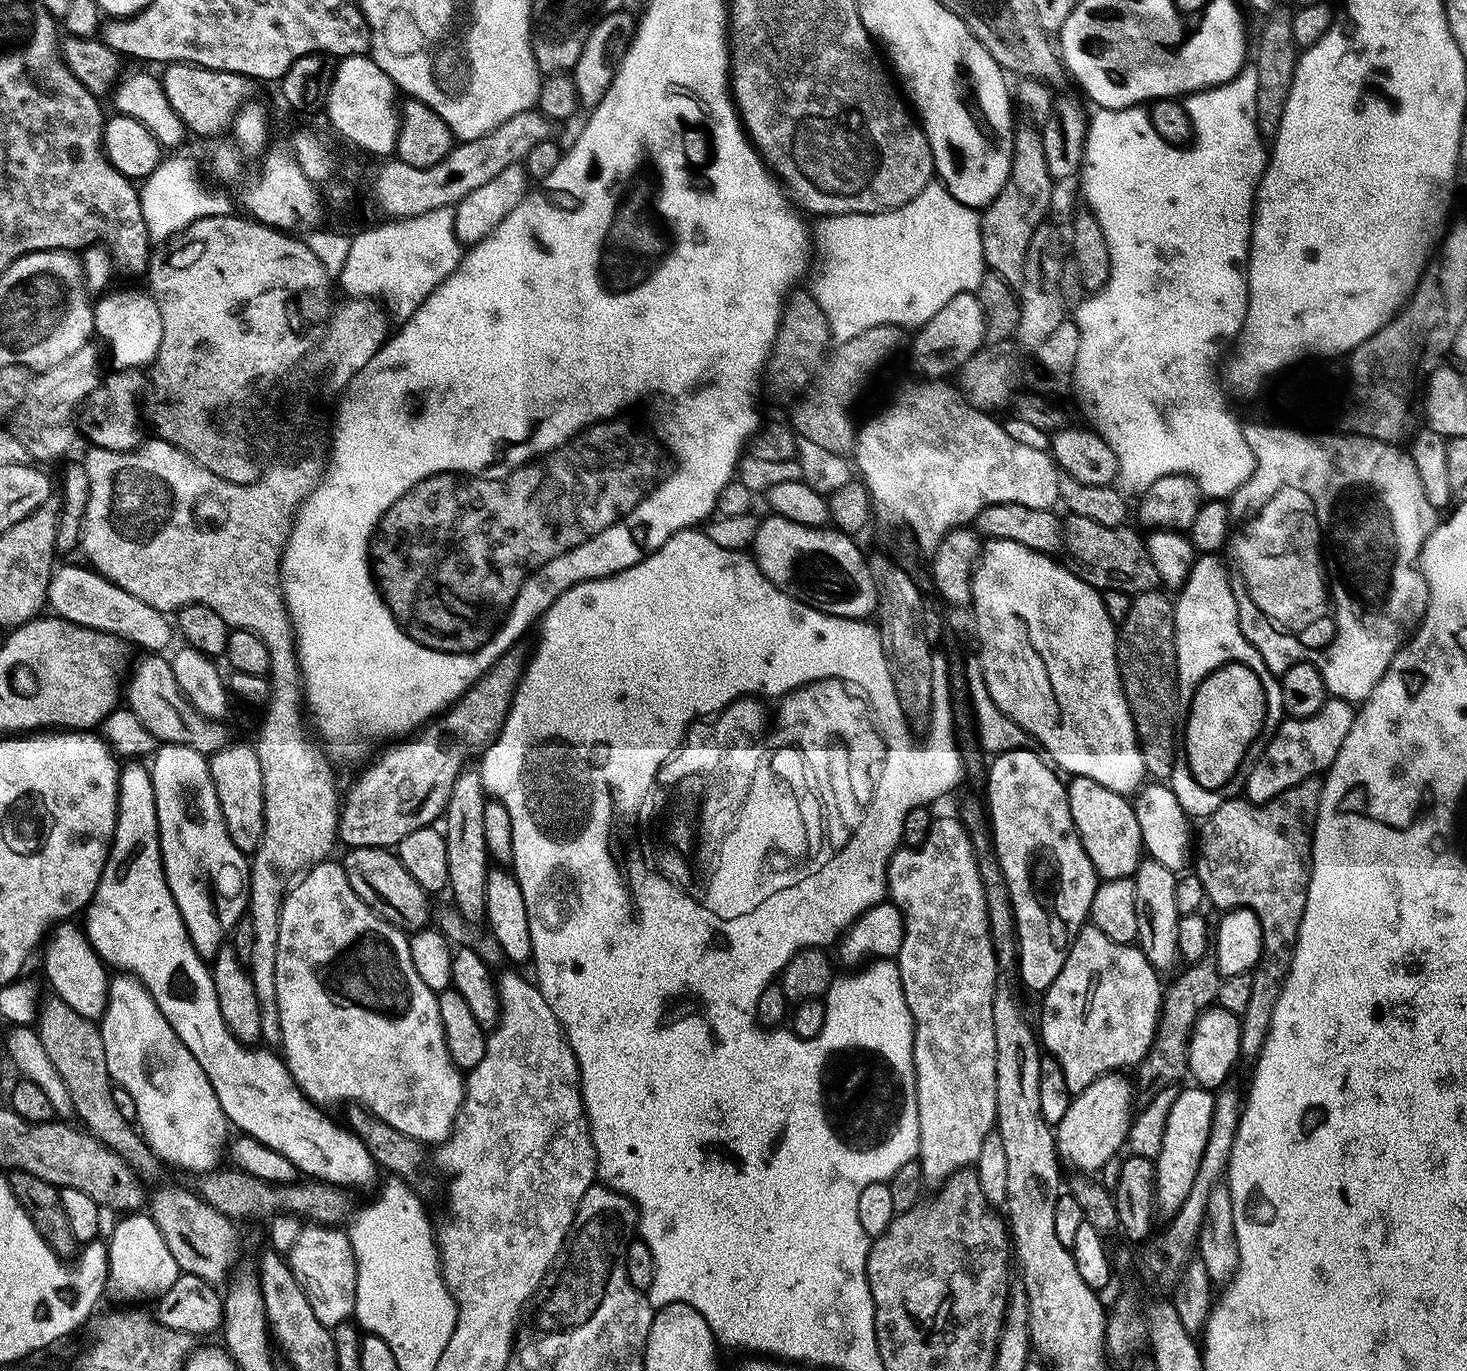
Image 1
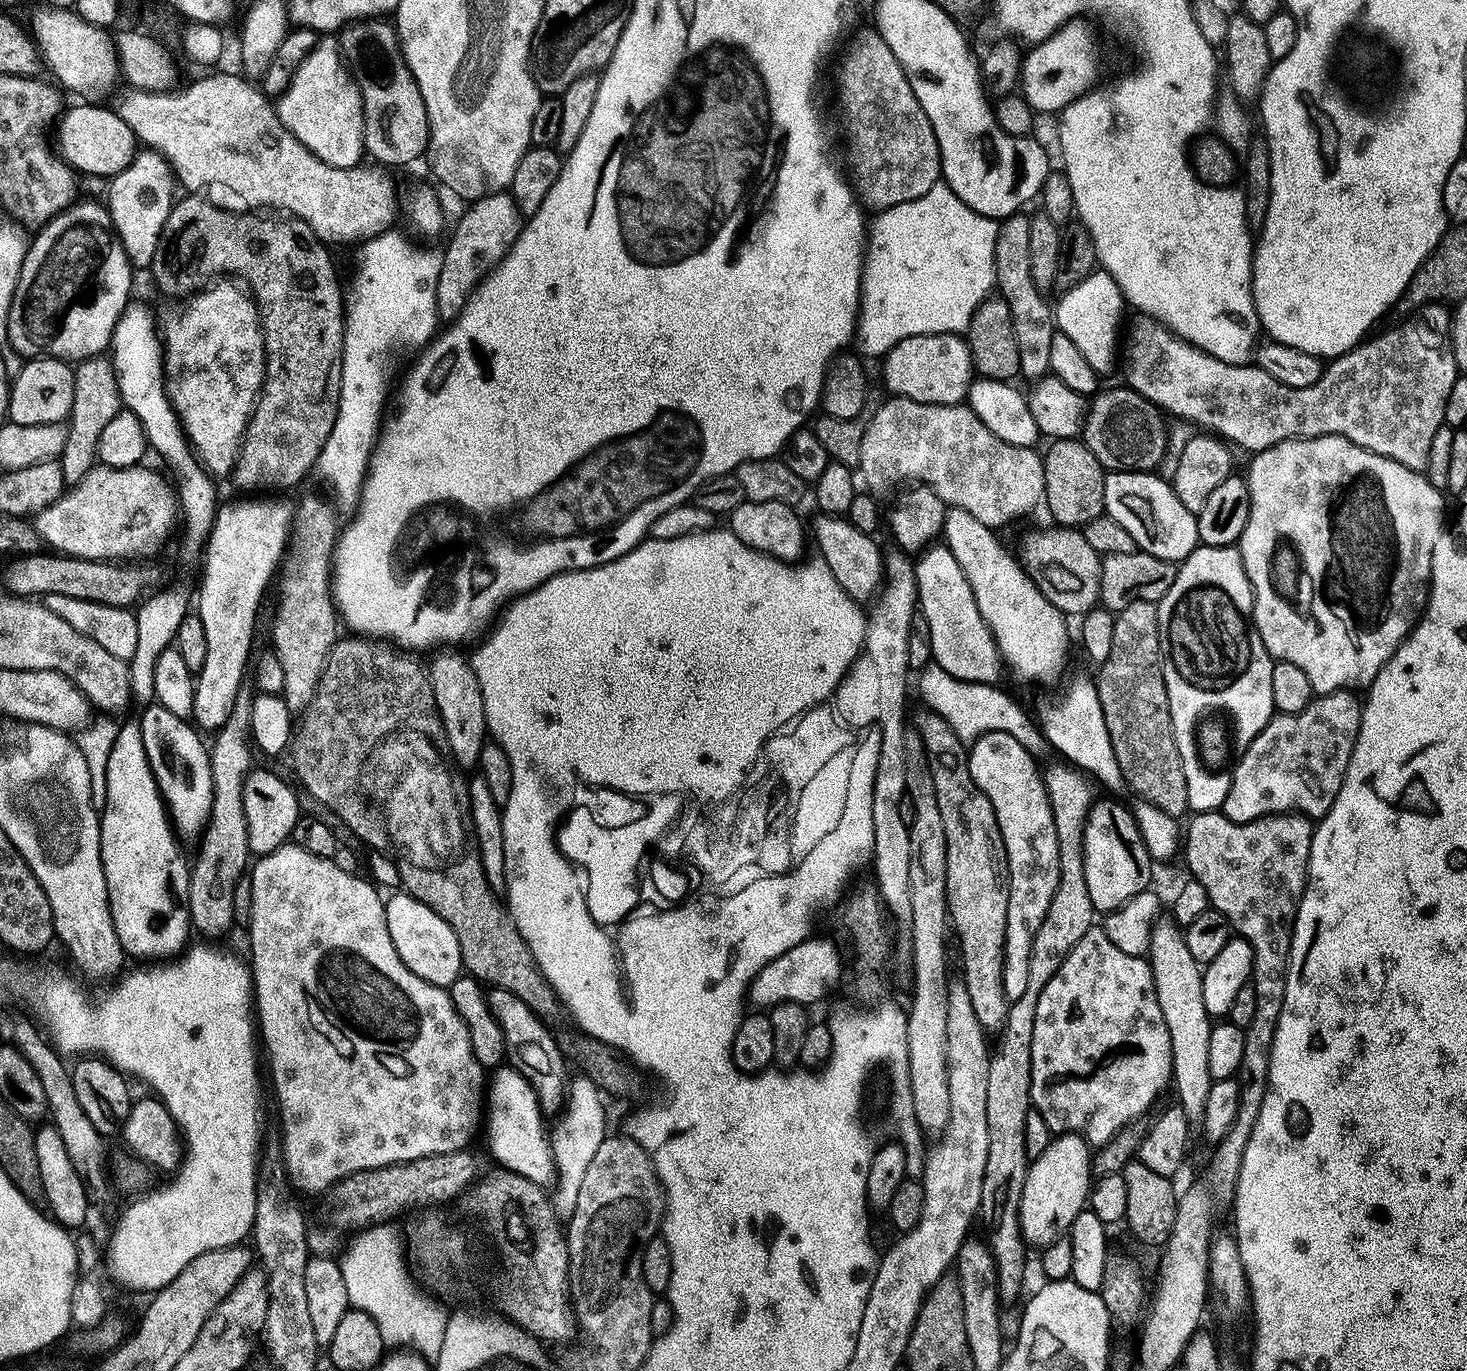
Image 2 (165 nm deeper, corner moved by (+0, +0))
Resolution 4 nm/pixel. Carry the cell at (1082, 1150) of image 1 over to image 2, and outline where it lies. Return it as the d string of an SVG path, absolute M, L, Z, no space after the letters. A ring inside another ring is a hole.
M1060 1134L1052 1138L1045 1152L1028 1166L1020 1207L1020 1229L1025 1241L1043 1250L1061 1239L1072 1227L1074 1218L1085 1211L1093 1183L1088 1141L1079 1134Z

